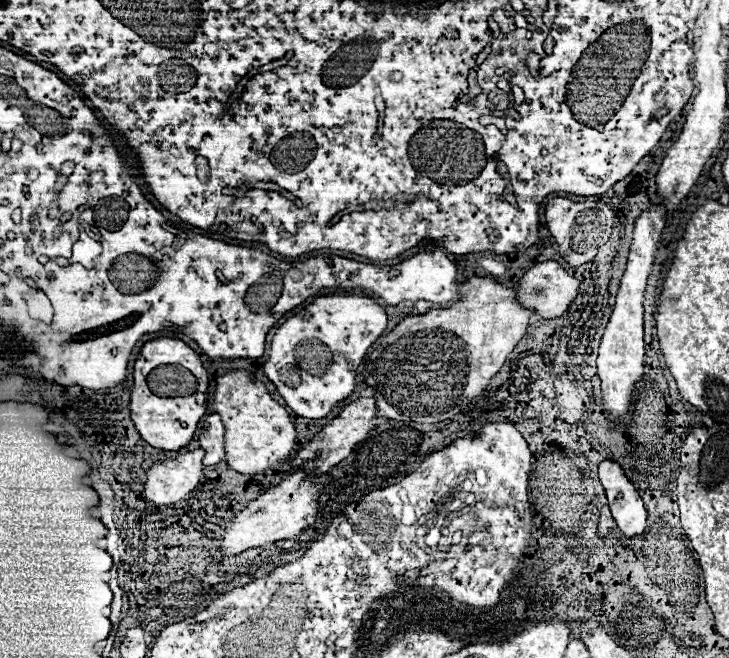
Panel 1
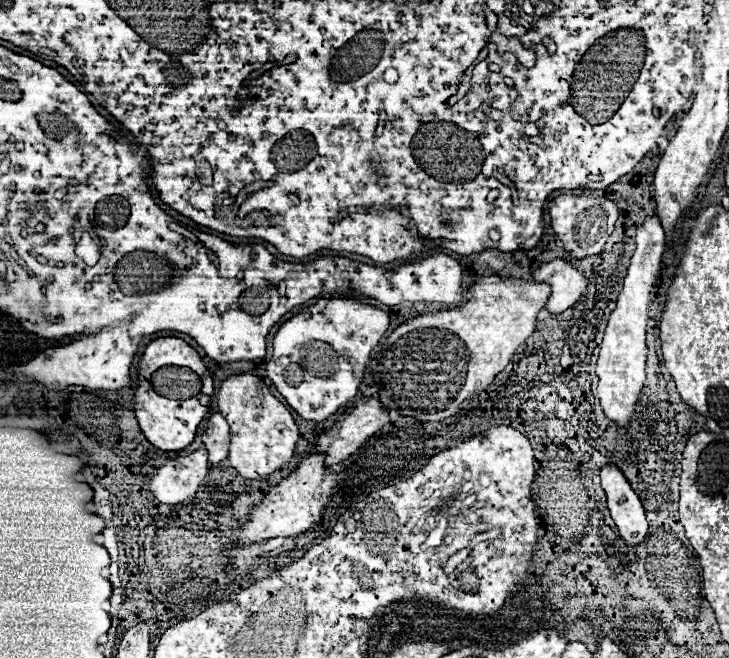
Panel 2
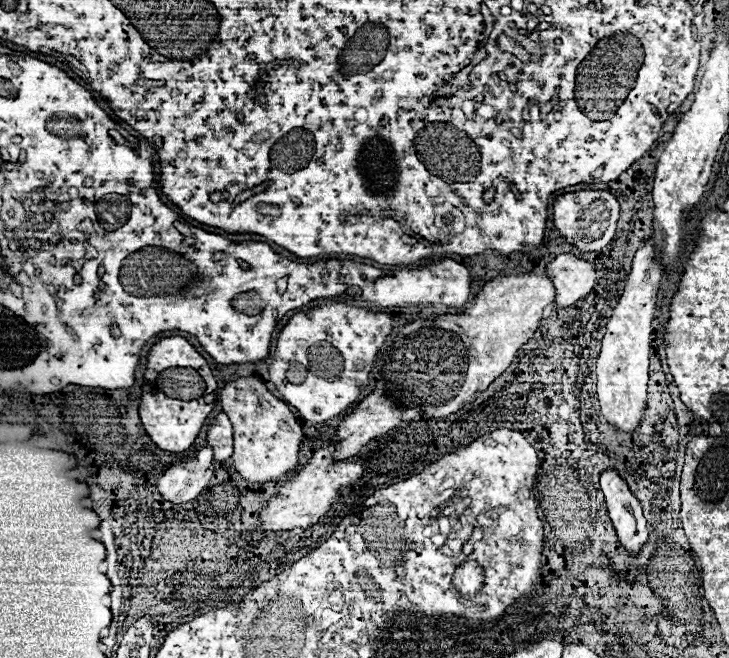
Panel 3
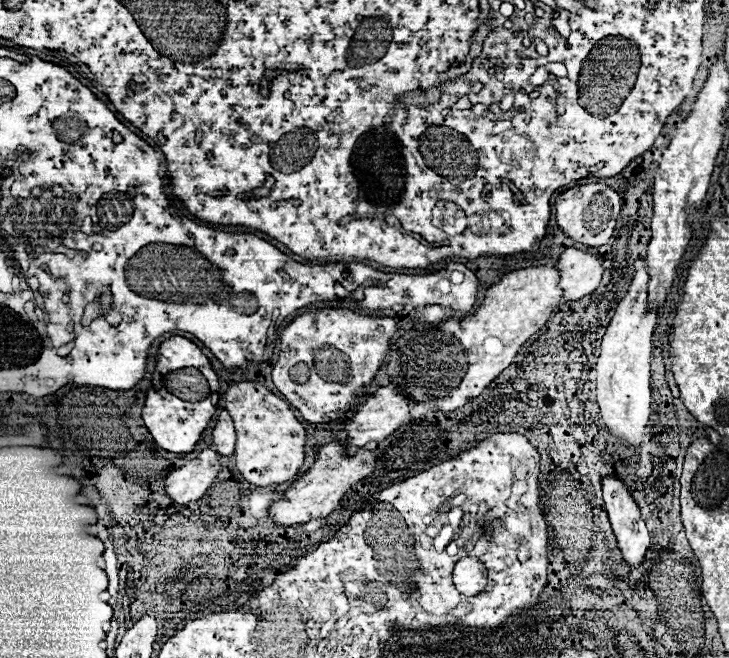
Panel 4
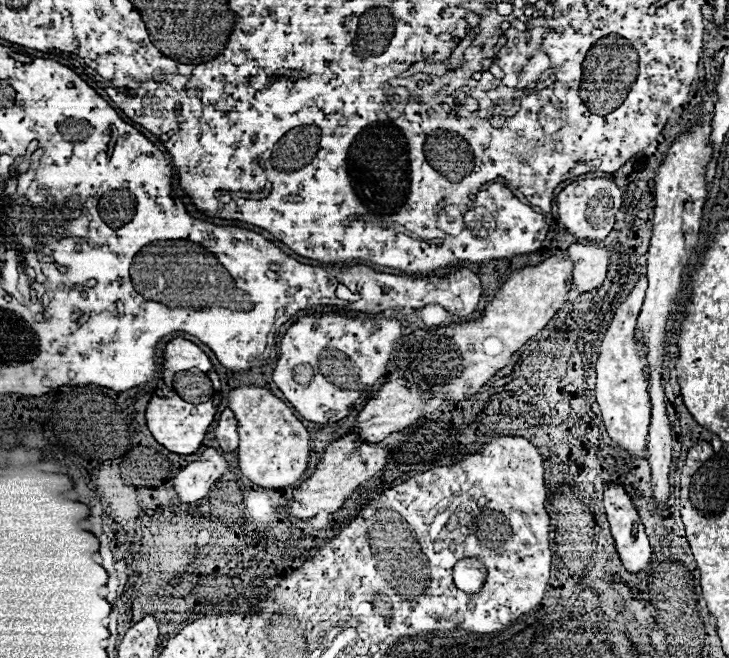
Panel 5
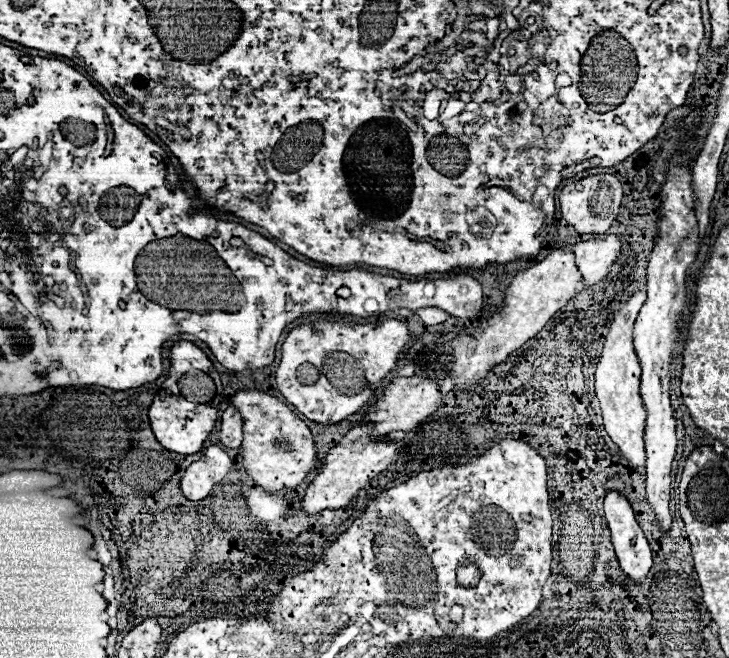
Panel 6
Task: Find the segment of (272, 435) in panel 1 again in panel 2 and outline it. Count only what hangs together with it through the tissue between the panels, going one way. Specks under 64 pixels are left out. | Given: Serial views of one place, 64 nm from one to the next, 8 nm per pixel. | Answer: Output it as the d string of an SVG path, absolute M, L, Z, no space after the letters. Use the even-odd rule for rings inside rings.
M252 374L230 376L222 382L216 404L220 414L230 424L230 464L248 480L264 480L270 474L282 470L294 458L296 442L300 438L294 416L276 400L268 386Z

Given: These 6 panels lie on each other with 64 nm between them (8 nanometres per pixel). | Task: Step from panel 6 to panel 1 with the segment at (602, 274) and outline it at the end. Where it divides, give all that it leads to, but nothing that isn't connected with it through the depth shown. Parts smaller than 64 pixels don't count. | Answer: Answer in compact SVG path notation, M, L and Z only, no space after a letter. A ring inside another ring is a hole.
M548 260L532 266L518 284L520 304L532 308L542 318L558 318L576 300L580 282L558 262Z

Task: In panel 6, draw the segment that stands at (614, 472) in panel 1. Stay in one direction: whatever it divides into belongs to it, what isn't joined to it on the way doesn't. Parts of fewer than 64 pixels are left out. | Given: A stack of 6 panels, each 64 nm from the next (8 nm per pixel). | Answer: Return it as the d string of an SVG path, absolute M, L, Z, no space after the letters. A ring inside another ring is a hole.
M608 492L604 498L604 512L620 568L636 584L642 584L652 568L652 550L628 500L618 492Z

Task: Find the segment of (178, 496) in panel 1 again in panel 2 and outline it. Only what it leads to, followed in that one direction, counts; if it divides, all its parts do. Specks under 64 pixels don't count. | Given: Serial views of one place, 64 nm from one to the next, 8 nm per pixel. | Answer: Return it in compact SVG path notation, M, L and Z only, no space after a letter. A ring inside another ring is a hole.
M204 448L192 452L190 456L170 460L164 466L158 468L158 474L150 482L150 492L162 504L180 504L180 502L184 502L186 498L190 498L190 496L194 496L198 492L198 488L204 484L204 480L208 476L208 468L210 468L208 466L208 454L206 454Z

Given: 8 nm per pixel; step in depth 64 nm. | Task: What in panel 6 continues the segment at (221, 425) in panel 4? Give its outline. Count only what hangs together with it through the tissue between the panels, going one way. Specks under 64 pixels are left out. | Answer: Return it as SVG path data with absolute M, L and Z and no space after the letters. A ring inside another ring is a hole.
M234 406L226 408L222 414L222 426L220 426L220 442L226 448L240 448L242 444L242 426L244 420L240 412L234 410Z

